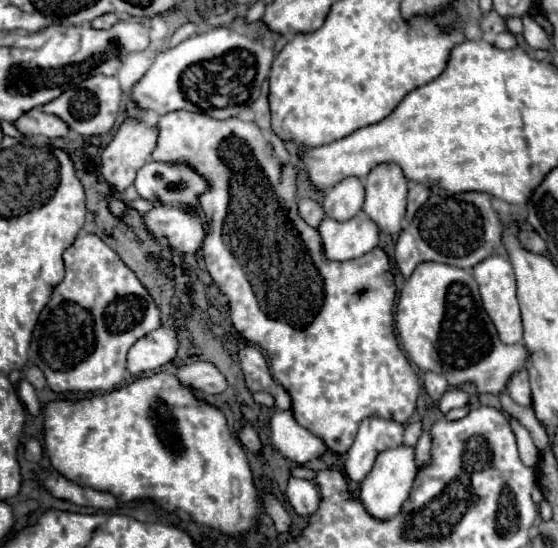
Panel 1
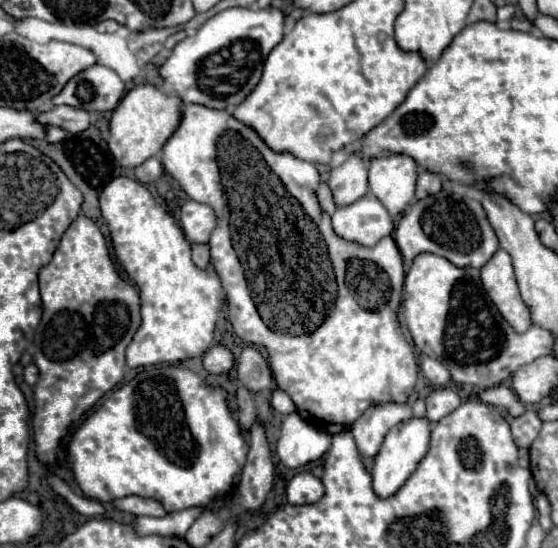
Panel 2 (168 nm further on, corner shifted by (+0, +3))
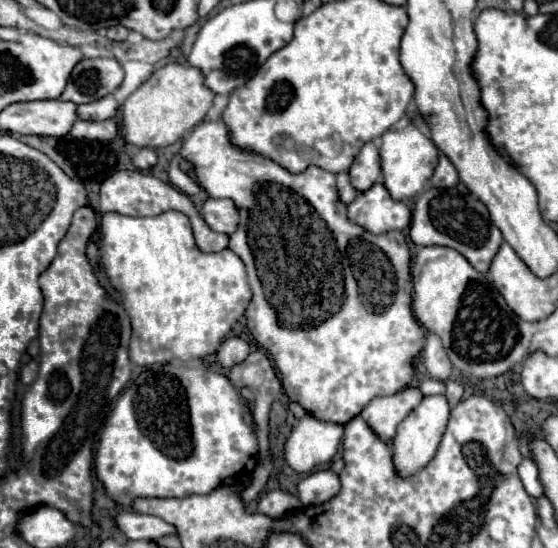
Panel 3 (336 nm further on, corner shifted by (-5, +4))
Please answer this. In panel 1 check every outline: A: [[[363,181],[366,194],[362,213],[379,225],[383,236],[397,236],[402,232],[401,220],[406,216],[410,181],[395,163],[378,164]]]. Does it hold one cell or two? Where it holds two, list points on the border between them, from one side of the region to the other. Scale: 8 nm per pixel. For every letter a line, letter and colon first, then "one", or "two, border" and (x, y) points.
A: one

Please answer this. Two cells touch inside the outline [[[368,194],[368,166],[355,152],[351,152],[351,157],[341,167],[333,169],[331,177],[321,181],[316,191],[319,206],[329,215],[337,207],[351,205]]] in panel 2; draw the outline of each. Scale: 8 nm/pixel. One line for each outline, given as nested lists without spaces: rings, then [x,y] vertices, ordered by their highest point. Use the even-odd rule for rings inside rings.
[[[355,152],[341,167],[333,169],[326,181],[336,207],[346,207],[370,194],[367,163]]]
[[[326,180],[321,181],[320,187],[318,187],[318,190],[316,191],[316,196],[319,206],[321,206],[324,213],[332,215],[333,212],[337,210],[328,182]]]

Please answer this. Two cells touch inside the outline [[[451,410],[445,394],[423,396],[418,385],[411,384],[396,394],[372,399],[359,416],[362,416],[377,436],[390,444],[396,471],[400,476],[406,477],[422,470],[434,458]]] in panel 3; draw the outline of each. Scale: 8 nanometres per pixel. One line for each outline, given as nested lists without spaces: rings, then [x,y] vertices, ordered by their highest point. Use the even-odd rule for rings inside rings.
[[[411,384],[396,394],[372,399],[359,416],[362,416],[377,436],[390,444],[397,426],[420,404],[422,398],[418,385]]]
[[[445,394],[423,396],[420,404],[400,422],[390,443],[391,458],[400,476],[406,477],[419,472],[434,458],[446,430],[451,410],[452,407]]]

